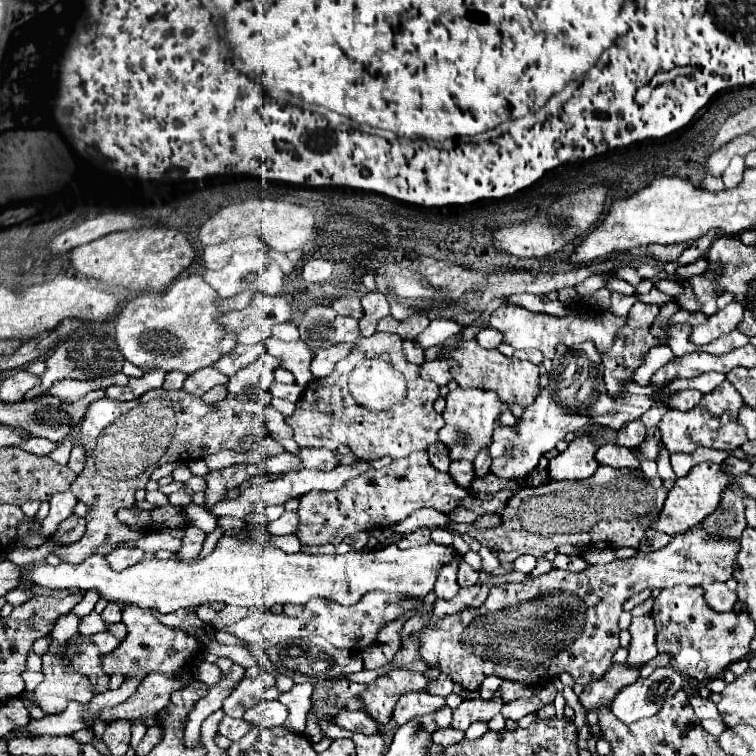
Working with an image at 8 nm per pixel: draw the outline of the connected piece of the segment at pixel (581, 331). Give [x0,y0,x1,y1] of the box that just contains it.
[489,305,625,359]

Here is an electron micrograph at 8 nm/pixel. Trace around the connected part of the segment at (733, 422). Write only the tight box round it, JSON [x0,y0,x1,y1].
[659,381,745,453]

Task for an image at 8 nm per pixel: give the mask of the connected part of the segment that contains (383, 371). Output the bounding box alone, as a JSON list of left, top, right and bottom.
[285,333,443,461]

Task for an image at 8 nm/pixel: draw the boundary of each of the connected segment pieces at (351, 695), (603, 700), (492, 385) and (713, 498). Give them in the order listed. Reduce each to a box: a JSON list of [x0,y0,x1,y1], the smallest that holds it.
[[305,679,365,743],[579,663,639,709],[447,335,539,407],[651,463,729,535]]

